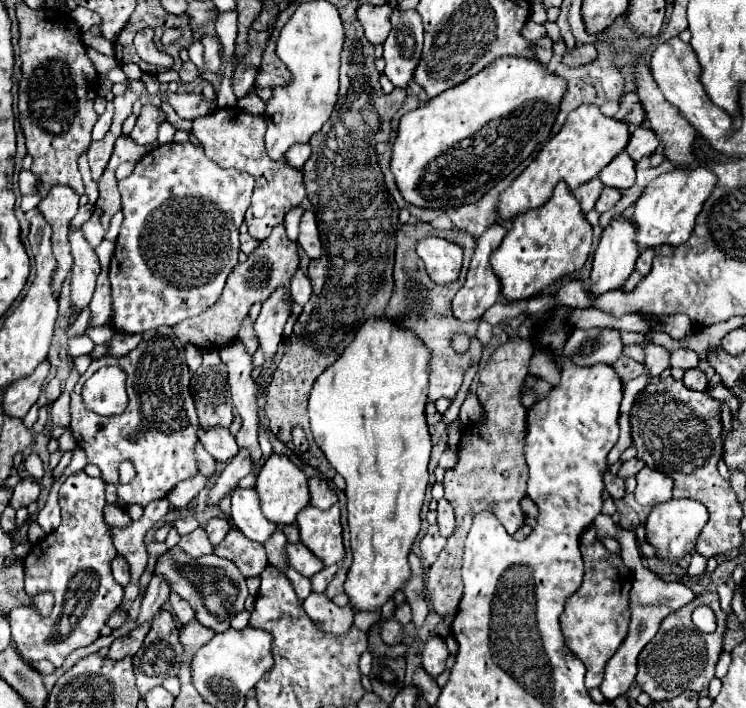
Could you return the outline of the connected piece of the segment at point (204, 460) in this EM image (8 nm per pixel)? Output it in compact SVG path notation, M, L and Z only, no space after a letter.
M198 443L196 445L196 461L198 461L198 471L204 475L204 477L210 477L216 469L216 461L212 459L212 455L208 455L208 451Z

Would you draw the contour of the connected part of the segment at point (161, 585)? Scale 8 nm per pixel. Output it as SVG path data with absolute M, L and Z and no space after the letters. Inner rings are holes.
M154 575L150 585L148 585L148 591L142 599L142 607L140 607L140 615L138 615L138 625L144 623L144 621L150 621L156 617L156 613L160 611L160 607L166 603L170 595L170 585L168 581L162 577L162 575Z

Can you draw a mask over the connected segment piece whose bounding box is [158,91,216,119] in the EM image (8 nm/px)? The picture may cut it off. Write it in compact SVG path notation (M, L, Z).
M158 93L160 99L166 99L174 111L182 117L182 119L196 119L196 117L204 117L208 113L212 113L216 107L214 103L206 101L204 95L196 95L196 93Z

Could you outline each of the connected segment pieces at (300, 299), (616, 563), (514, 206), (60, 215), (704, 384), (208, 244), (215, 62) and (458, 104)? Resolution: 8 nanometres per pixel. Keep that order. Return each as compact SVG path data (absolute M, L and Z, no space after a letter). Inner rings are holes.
M298 269L290 281L290 291L294 297L294 303L304 306L312 296L312 285L307 274Z
M602 541L582 545L580 551L586 567L584 581L580 591L566 603L564 613L560 615L560 625L570 651L574 651L574 655L578 655L586 665L586 688L593 689L601 685L606 661L616 653L628 633L628 593L632 585L632 573L622 563L620 555L612 555L602 545Z
M580 105L572 111L560 129L538 153L534 163L530 163L514 181L512 185L502 191L498 203L498 215L508 221L522 211L536 209L546 203L552 195L552 189L558 181L566 181L568 187L574 191L576 187L584 185L586 181L594 179L616 155L620 155L630 141L630 127L628 123L620 123L618 119L606 117L596 105Z
M56 185L48 193L48 197L40 201L38 209L40 209L40 213L46 217L46 221L52 227L52 249L54 249L54 257L58 261L58 269L56 269L56 293L60 293L64 277L72 269L68 225L70 225L72 217L78 211L78 195L68 185Z
M700 369L686 371L684 383L686 383L686 387L696 389L696 391L708 391L708 379L706 379L706 375Z
M186 141L186 143L166 143L160 145L152 151L148 151L138 163L136 169L130 177L118 181L118 191L122 195L122 213L124 213L124 221L122 221L122 229L120 235L116 239L116 249L110 261L110 285L112 285L112 319L110 319L110 327L118 333L144 333L150 329L158 329L162 325L170 325L174 327L176 323L188 319L188 317L196 317L202 311L206 311L210 305L214 305L224 289L226 277L230 275L230 271L234 269L234 265L238 263L238 253L240 253L240 231L238 227L244 221L244 213L250 205L250 197L252 197L252 189L254 189L254 179L248 173L236 171L236 169L222 169L218 167L214 161L210 161L204 155L204 149L200 143L194 141Z
M202 37L200 39L204 45L204 67L206 71L216 73L220 69L220 49L218 49L218 39L216 37Z
M500 57L478 75L406 113L390 163L402 197L430 209L476 203L550 137L566 87L566 79L548 73L538 59Z

